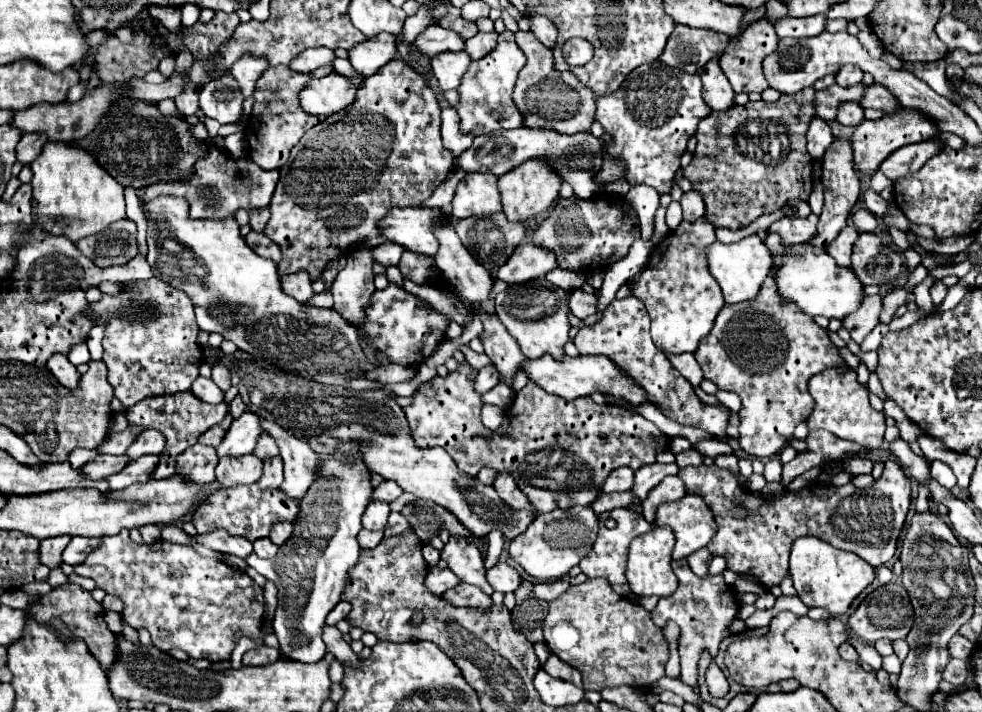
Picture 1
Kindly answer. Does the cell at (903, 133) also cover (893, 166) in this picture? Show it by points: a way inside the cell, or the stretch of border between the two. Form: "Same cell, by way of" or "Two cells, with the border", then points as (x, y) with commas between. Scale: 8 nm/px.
Two cells, with the border (879, 170), (882, 161), (885, 161), (886, 157), (889, 157), (896, 149), (901, 149), (904, 145), (929, 141), (931, 138), (938, 136)

